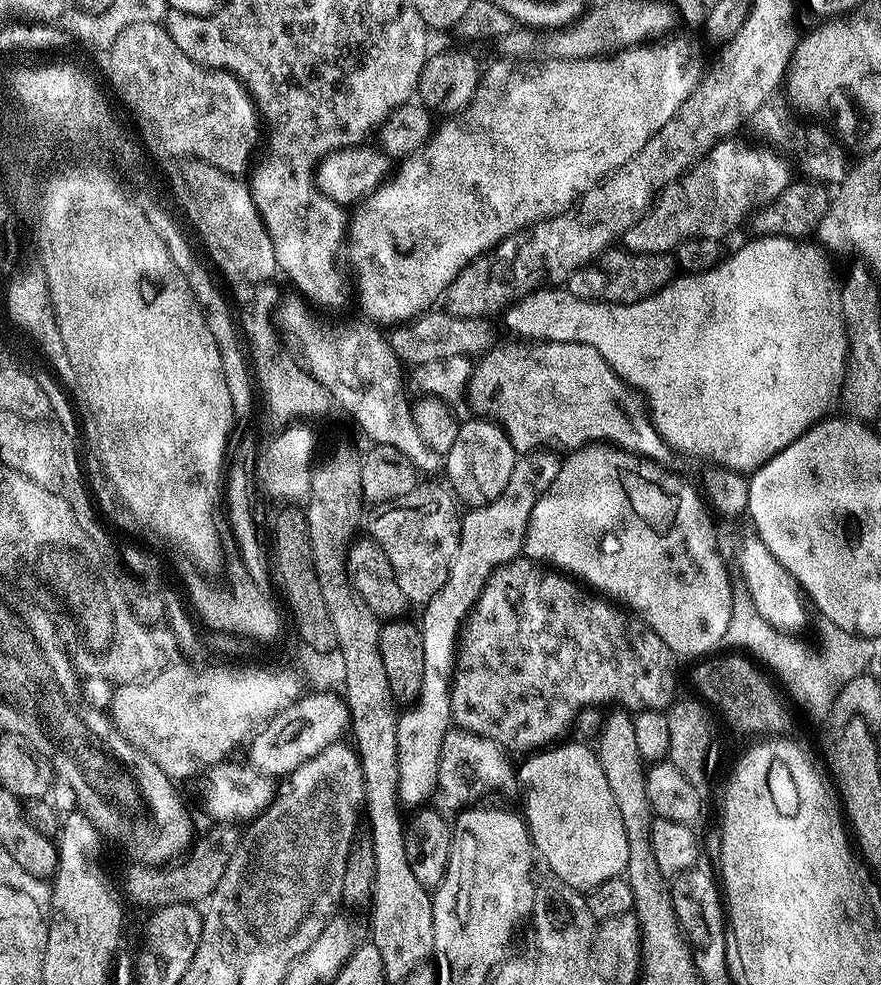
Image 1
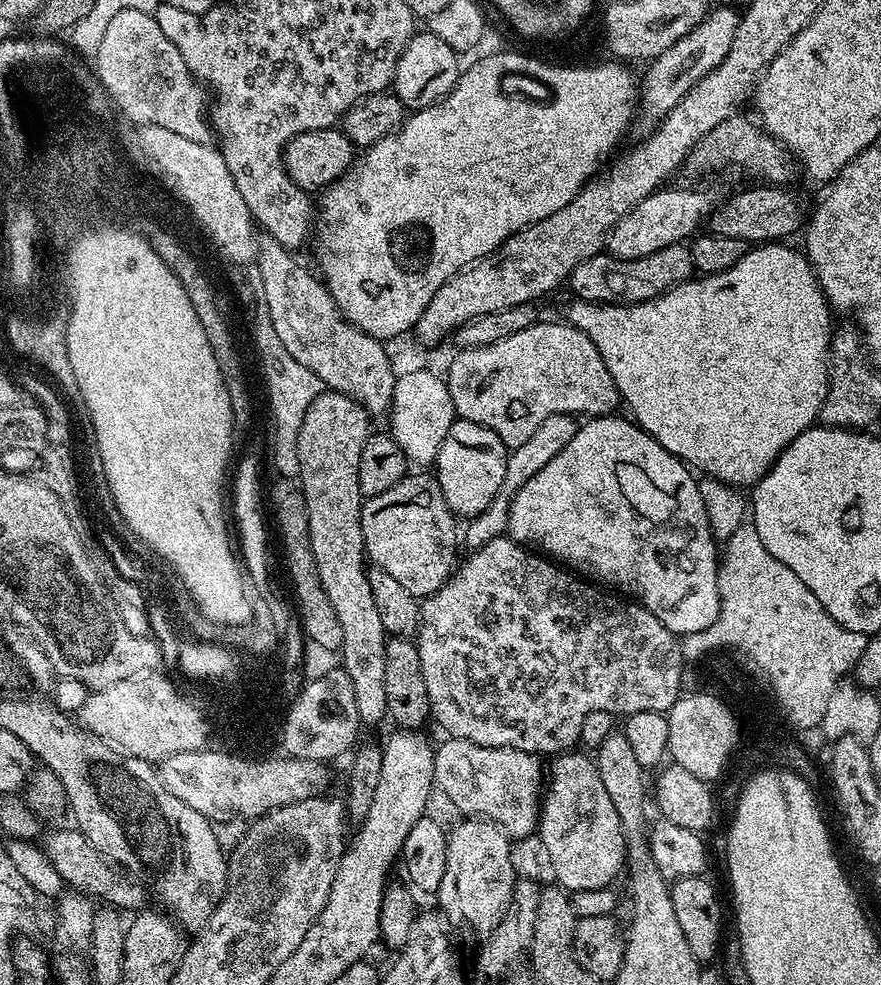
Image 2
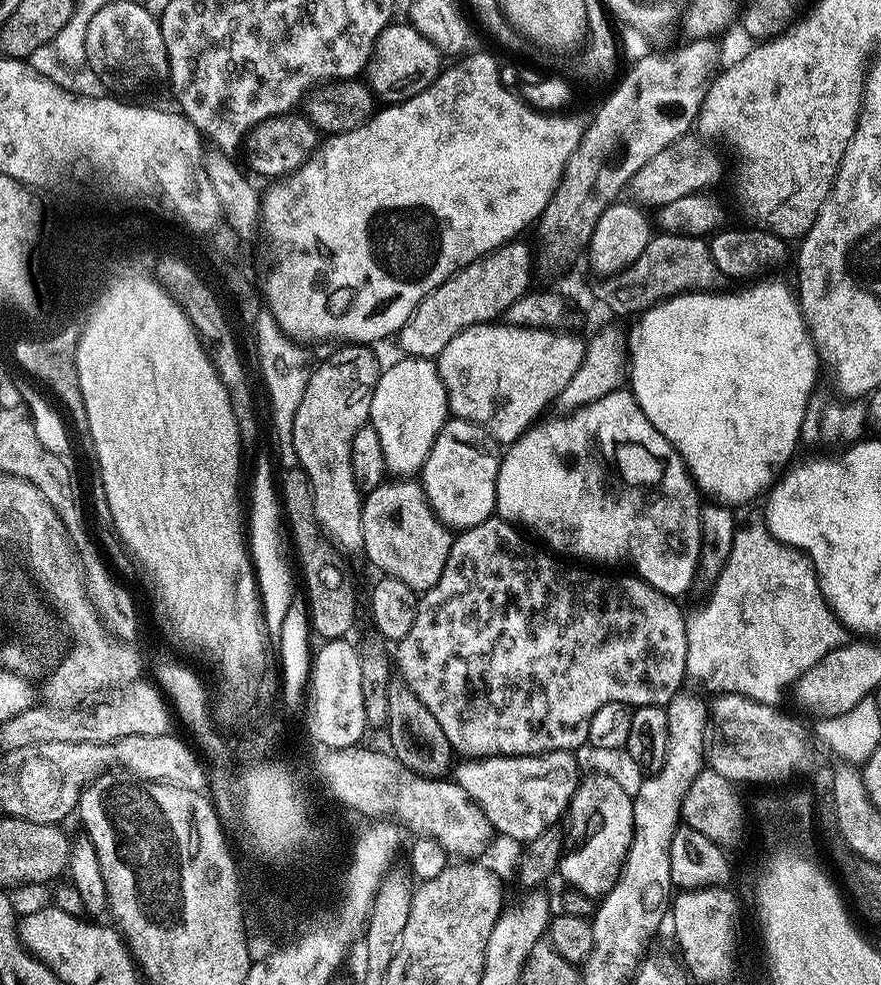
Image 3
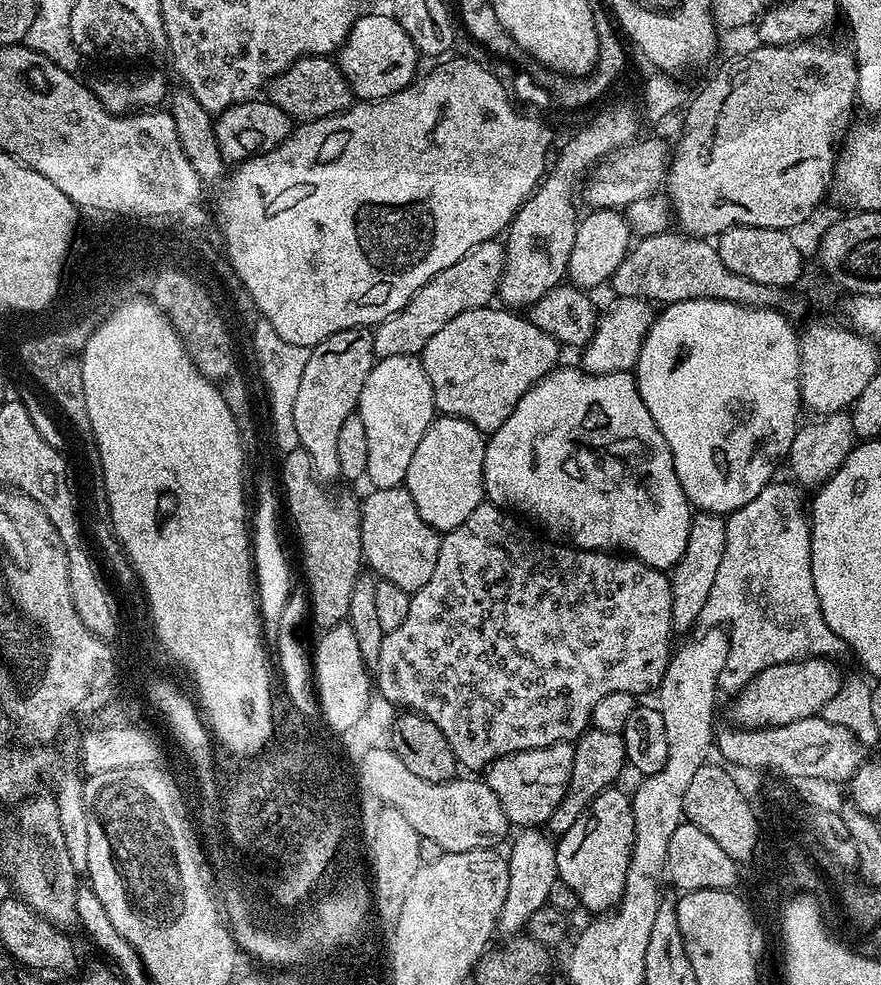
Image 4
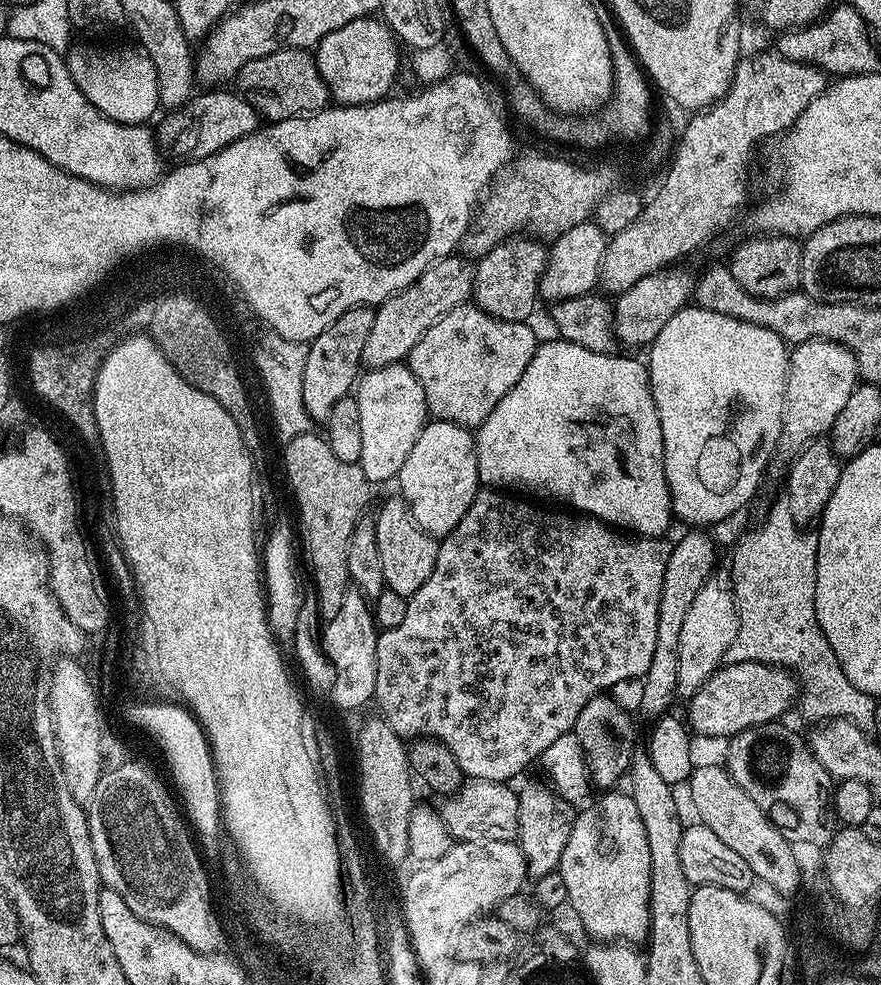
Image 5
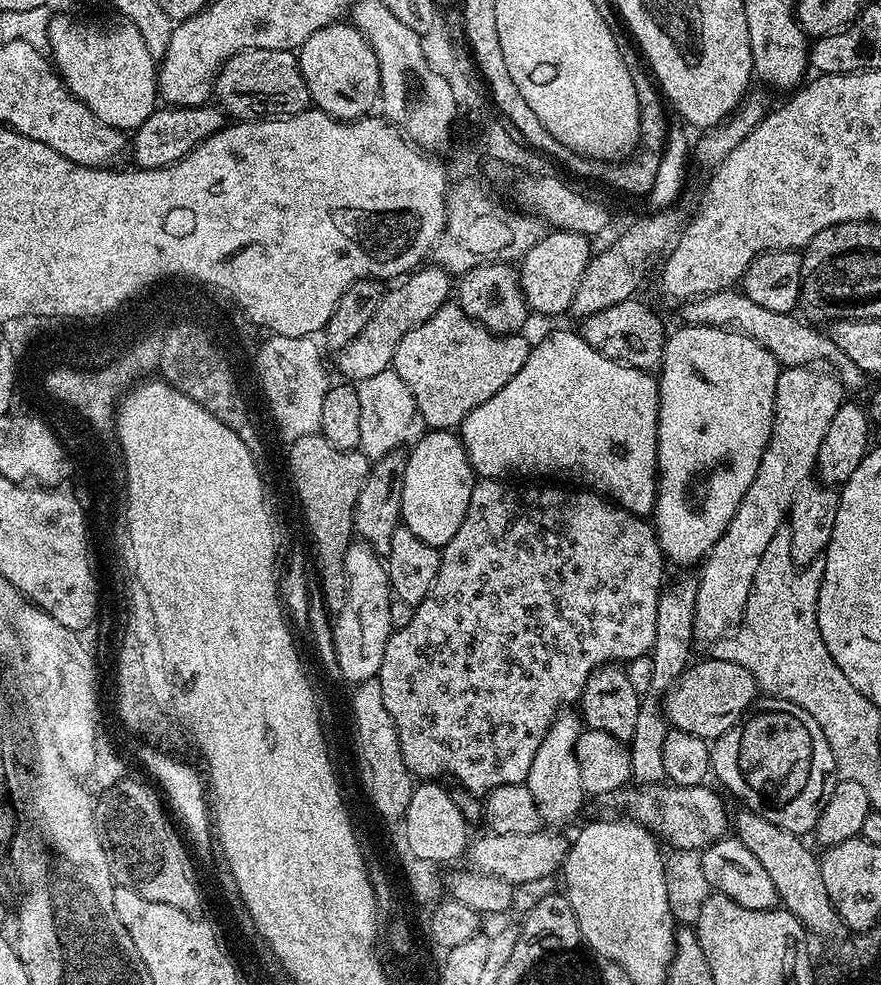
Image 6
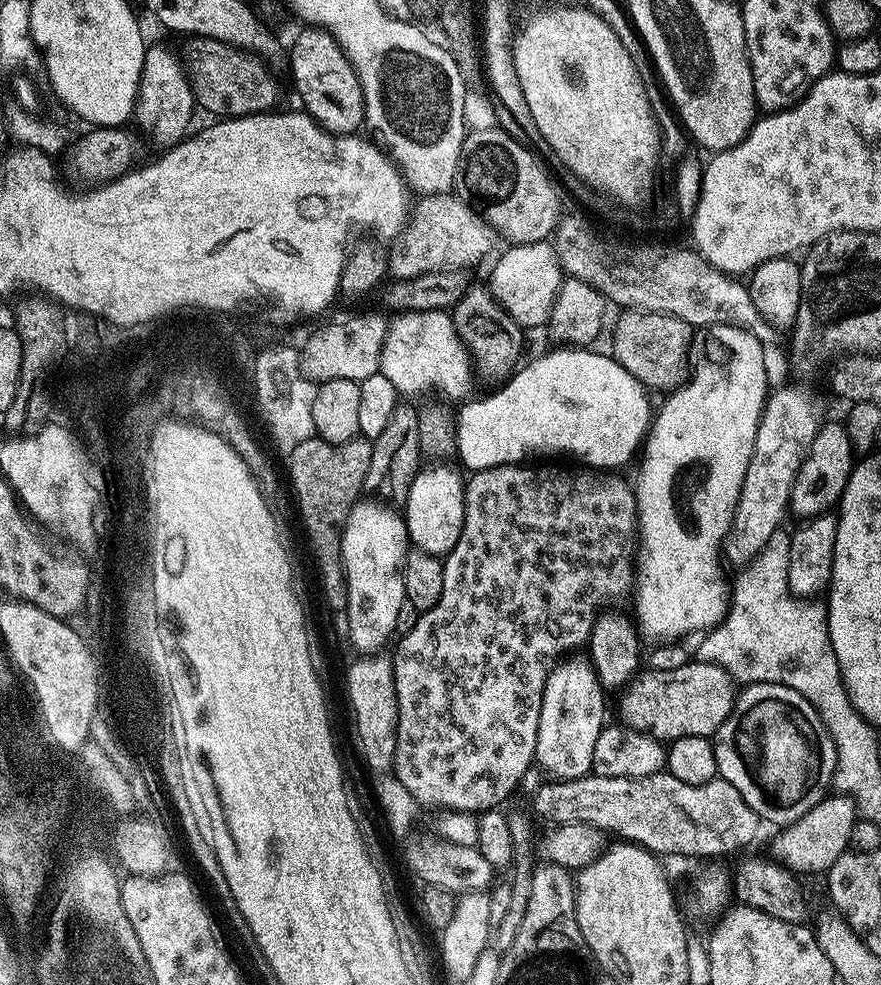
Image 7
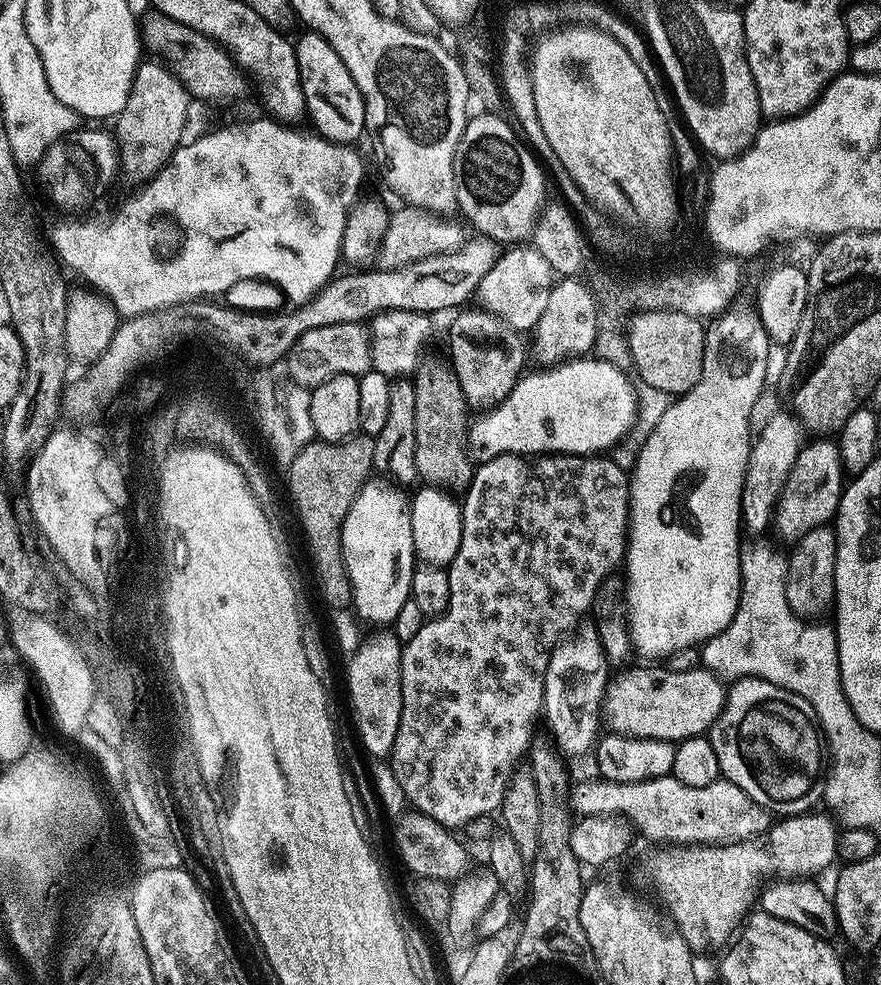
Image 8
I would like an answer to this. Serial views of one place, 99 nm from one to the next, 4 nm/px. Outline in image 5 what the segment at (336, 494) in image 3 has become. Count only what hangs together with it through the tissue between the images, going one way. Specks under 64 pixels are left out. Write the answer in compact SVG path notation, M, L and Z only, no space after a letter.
M361 306L346 310L342 318L338 318L318 338L308 344L306 354L306 370L302 374L302 402L308 411L309 421L326 422L330 418L330 410L334 410L334 405L343 396L349 395L358 383L358 377L362 372L362 350L366 346L366 338L370 338L370 326L374 326L376 308L372 306Z

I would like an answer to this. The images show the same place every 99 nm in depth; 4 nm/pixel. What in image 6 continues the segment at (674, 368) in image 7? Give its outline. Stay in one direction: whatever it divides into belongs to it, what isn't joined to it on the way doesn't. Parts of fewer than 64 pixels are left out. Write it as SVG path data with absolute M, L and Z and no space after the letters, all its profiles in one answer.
M640 298L618 302L618 306L606 306L606 310L598 314L583 317L579 324L578 335L591 348L598 350L606 358L617 360L619 364L629 364L631 368L655 373L664 361L664 324Z

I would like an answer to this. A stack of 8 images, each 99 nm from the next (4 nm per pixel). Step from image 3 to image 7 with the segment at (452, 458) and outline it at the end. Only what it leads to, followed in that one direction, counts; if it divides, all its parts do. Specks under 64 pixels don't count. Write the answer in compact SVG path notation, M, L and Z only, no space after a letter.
M448 462L433 464L436 464L433 468L421 467L413 477L408 499L402 504L402 519L408 525L408 538L415 547L443 558L454 550L462 534L466 480L460 477L459 467L451 468Z

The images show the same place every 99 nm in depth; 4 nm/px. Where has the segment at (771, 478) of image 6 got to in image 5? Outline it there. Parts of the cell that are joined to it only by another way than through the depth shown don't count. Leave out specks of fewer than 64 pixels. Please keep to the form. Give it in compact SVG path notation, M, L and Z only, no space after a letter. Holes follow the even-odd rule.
M807 340L795 345L788 358L786 398L779 447L788 458L806 444L831 433L838 410L846 406L850 394L858 386L854 354L846 346L829 340ZM709 582L698 590L690 611L682 622L678 637L678 684L677 693L690 698L707 682L717 668L725 663L730 646L738 634L740 612L736 608L736 598L727 587Z

